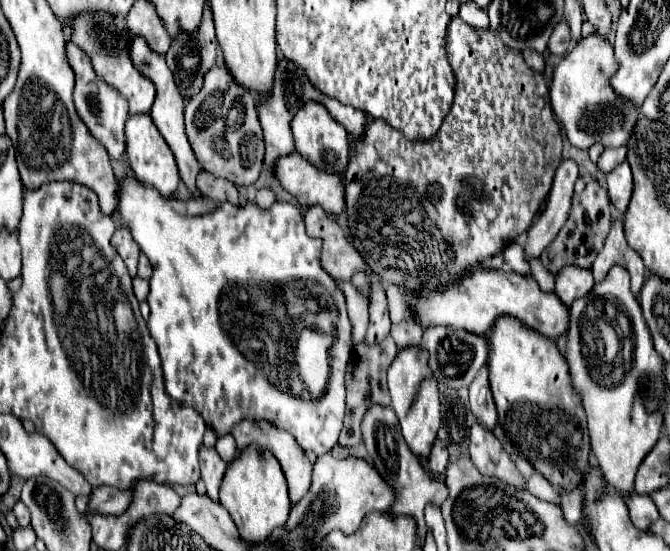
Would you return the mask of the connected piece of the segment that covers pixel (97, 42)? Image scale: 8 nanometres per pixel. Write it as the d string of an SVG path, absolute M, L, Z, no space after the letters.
M85 14L81 18L71 20L71 28L73 28L73 38L71 42L75 42L81 50L85 50L93 62L93 68L97 72L97 76L101 80L105 80L111 88L119 90L121 96L129 102L129 114L147 114L153 106L155 100L155 86L151 84L151 80L147 80L145 76L141 76L129 58L129 42L131 36L127 32L127 20L125 16L93 16Z

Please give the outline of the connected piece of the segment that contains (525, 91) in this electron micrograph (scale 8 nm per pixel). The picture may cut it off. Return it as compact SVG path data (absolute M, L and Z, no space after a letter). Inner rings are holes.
M453 18L447 30L447 58L449 64L453 68L455 74L455 94L459 96L459 100L455 100L451 112L445 118L445 124L441 126L439 134L431 140L407 140L403 138L401 132L393 130L387 122L383 120L369 120L367 128L363 132L363 136L353 138L351 140L351 158L347 164L347 172L343 178L345 184L345 212L347 212L347 220L349 220L349 238L351 244L355 246L355 250L365 258L365 262L369 264L369 268L387 282L393 282L397 286L403 286L407 292L409 290L435 290L443 284L451 284L457 278L461 278L465 272L473 270L479 262L483 262L485 258L491 258L495 254L499 254L509 242L517 240L523 232L527 232L527 228L531 226L535 214L539 212L541 202L545 200L545 196L551 190L553 184L553 176L557 166L561 164L561 130L559 124L553 116L553 110L549 106L549 90L547 84L543 80L543 76L537 72L533 72L521 52L515 52L511 48L507 48L497 34L493 34L491 30L487 32L473 32L473 28L469 28L467 24L463 24L461 18Z

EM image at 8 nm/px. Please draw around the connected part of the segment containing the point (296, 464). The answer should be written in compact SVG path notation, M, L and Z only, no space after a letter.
M241 420L239 424L235 424L231 434L233 434L235 442L237 442L237 448L245 448L249 444L257 444L261 448L267 448L279 460L279 464L281 464L281 468L285 472L287 484L289 484L291 502L299 502L307 494L307 490L311 486L311 470L313 470L313 466L305 458L305 452L301 450L301 446L289 436L289 432L275 428L273 424L267 424L265 420Z

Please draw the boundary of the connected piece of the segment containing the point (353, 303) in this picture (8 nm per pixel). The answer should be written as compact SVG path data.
M339 282L339 288L345 292L347 306L349 306L349 318L353 324L353 340L361 342L367 334L367 324L369 324L369 298L355 290L351 282Z

